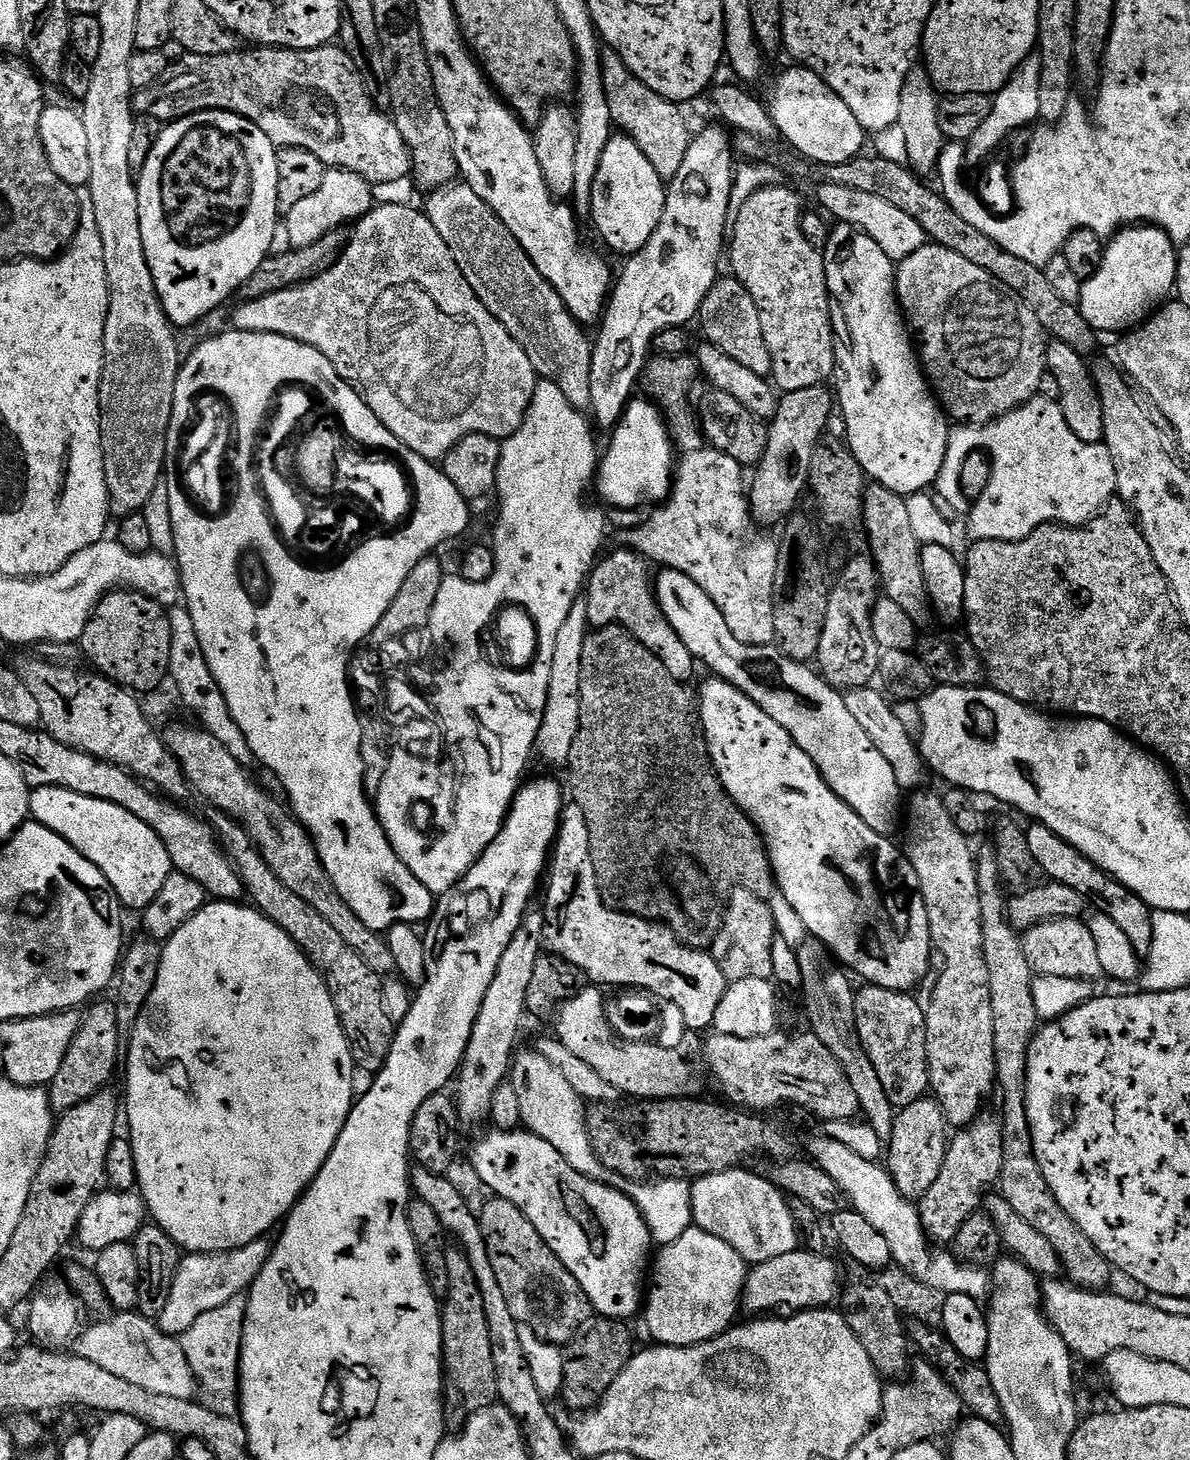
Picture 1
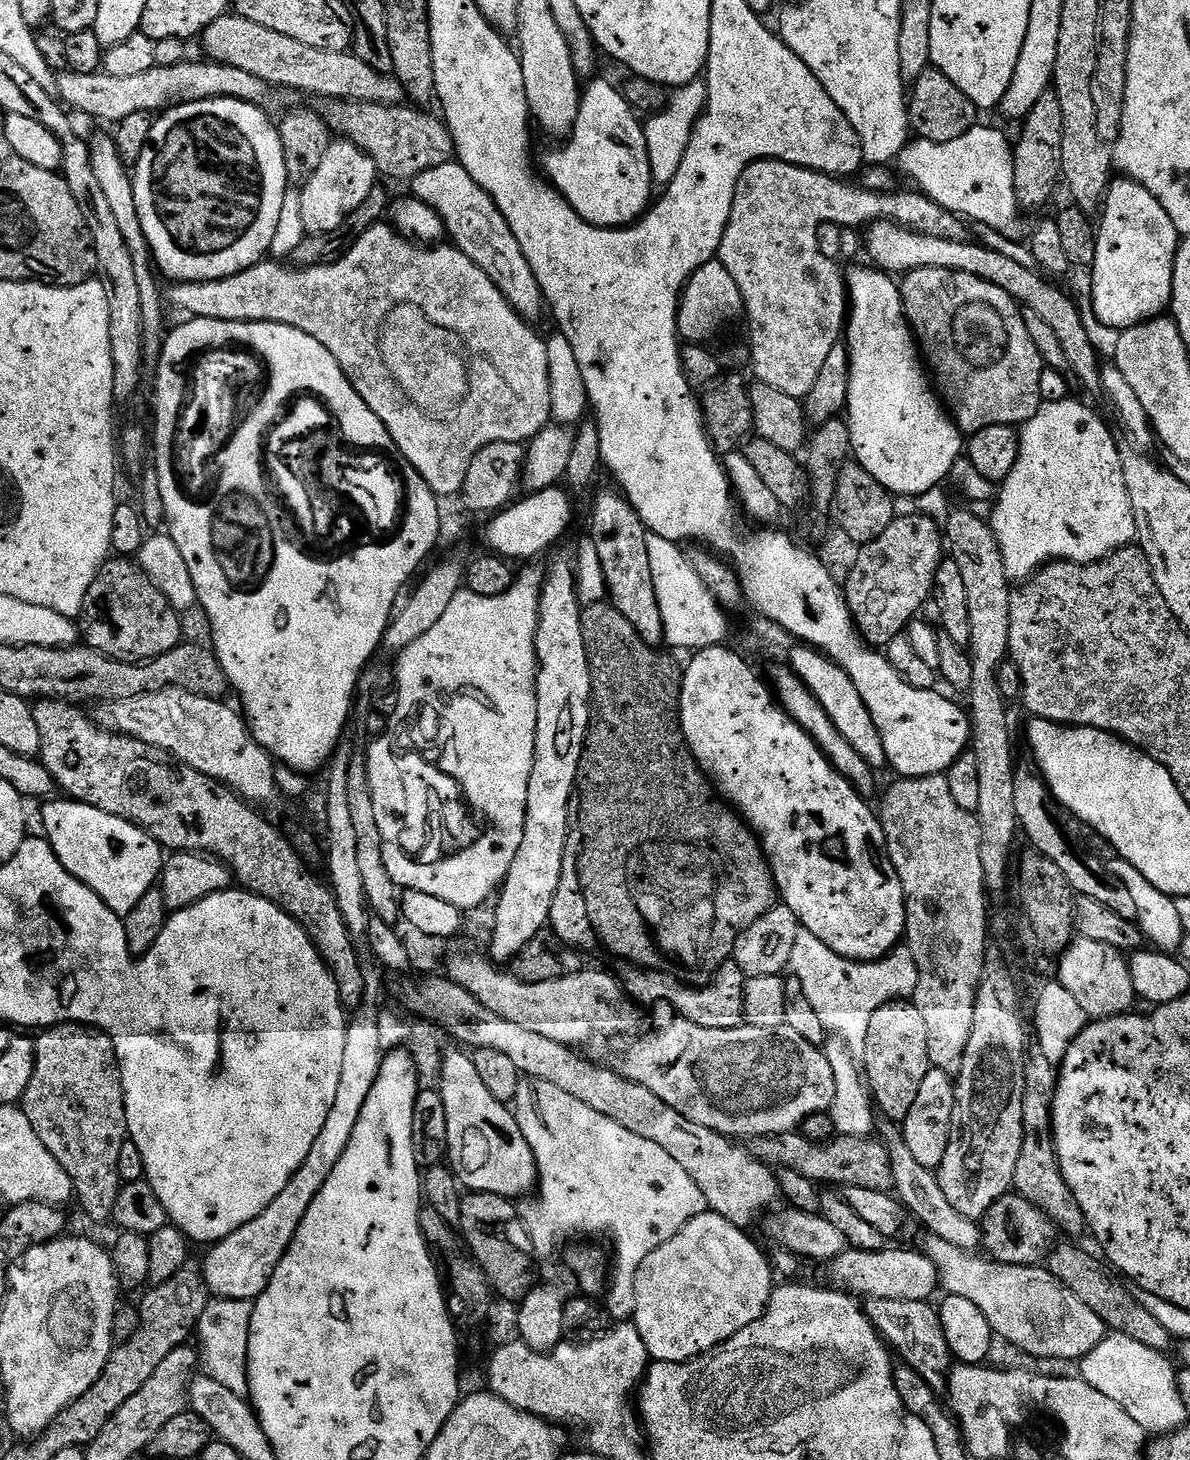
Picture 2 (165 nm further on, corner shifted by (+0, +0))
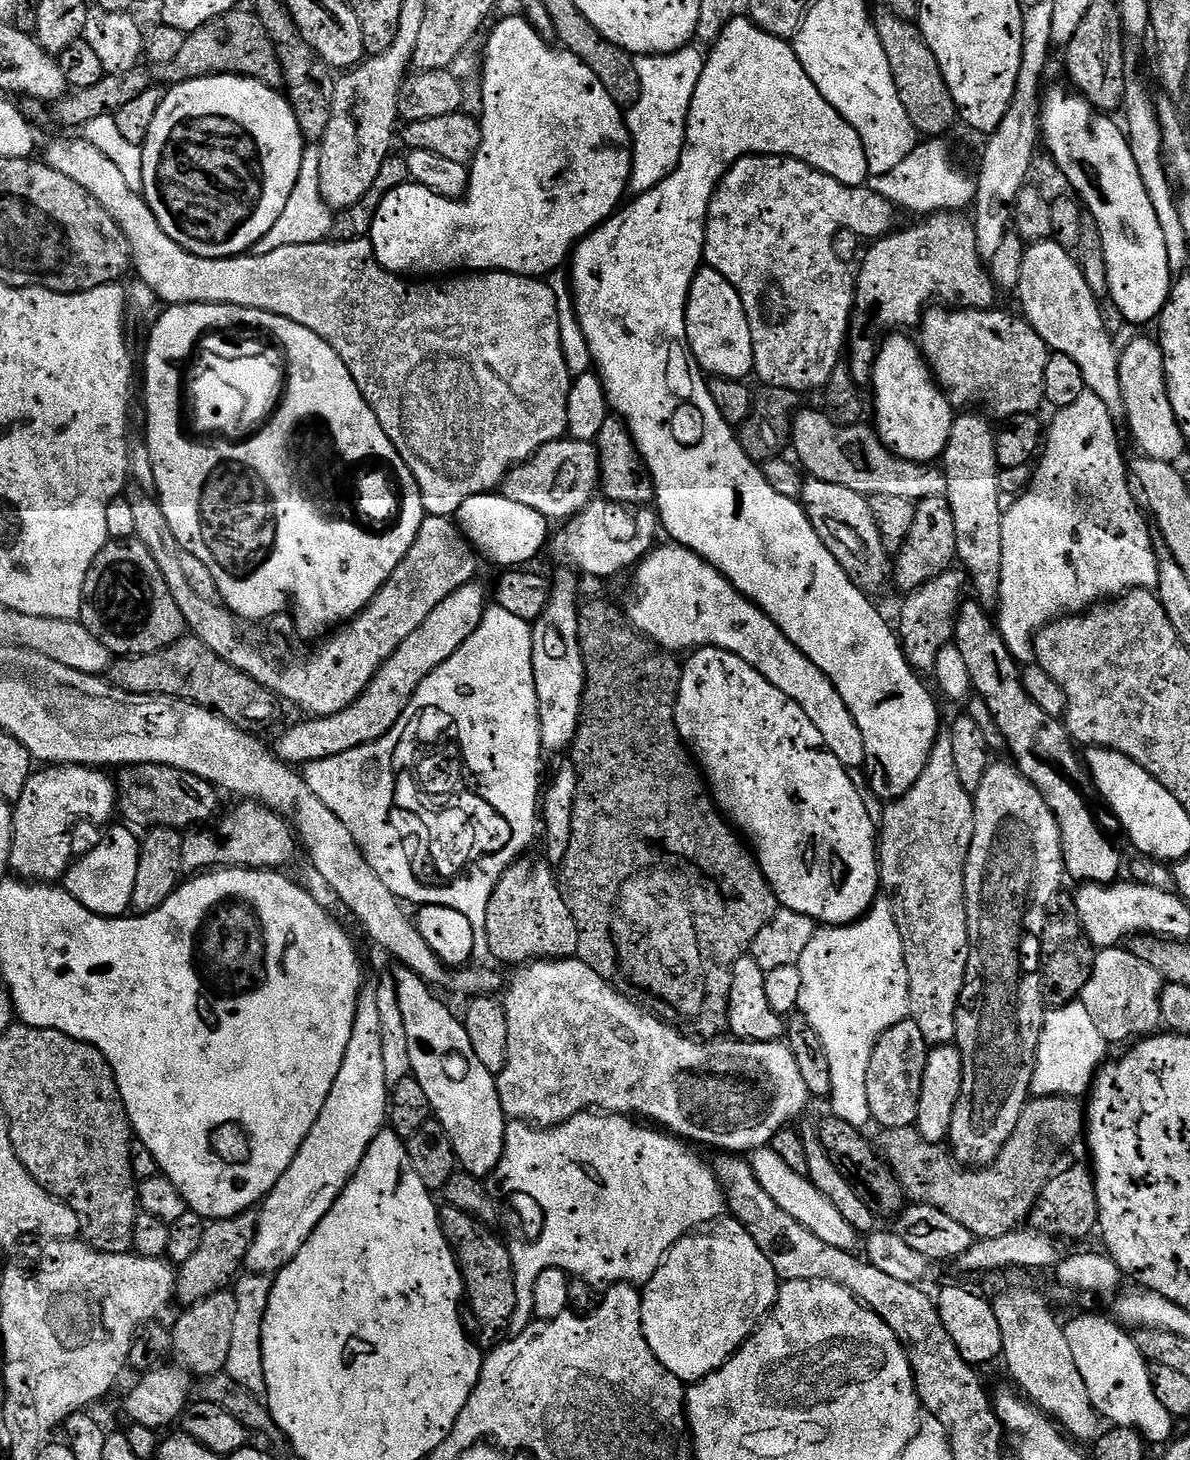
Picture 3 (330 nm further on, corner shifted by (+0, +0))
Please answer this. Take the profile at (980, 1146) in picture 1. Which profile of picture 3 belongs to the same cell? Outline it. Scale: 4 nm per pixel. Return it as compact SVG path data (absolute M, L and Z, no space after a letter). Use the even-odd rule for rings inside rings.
M989 763L986 774L982 774L982 782L972 797L972 805L974 806L974 838L968 847L968 857L964 867L964 897L966 898L966 926L968 927L970 954L966 962L966 978L962 986L960 1005L956 1011L956 1039L954 1041L954 1047L960 1051L962 1058L962 1090L958 1094L958 1102L954 1106L954 1114L948 1127L947 1143L950 1145L952 1155L962 1166L982 1168L995 1162L1002 1146L1006 1146L1006 1142L1014 1134L1014 1130L1018 1126L1018 1118L1022 1118L1022 1110L1030 1099L1032 1075L1036 1065L1036 1051L1040 1041L1040 1032L1044 1028L1044 1013L1046 1011L1043 976L1040 972L1040 935L1037 931L1041 929L1041 921L1046 918L1044 916L1059 892L1062 880L1066 878L1066 873L1064 855L1060 845L1060 827L1050 810L1050 806L1046 806L1040 791L1011 763Z

